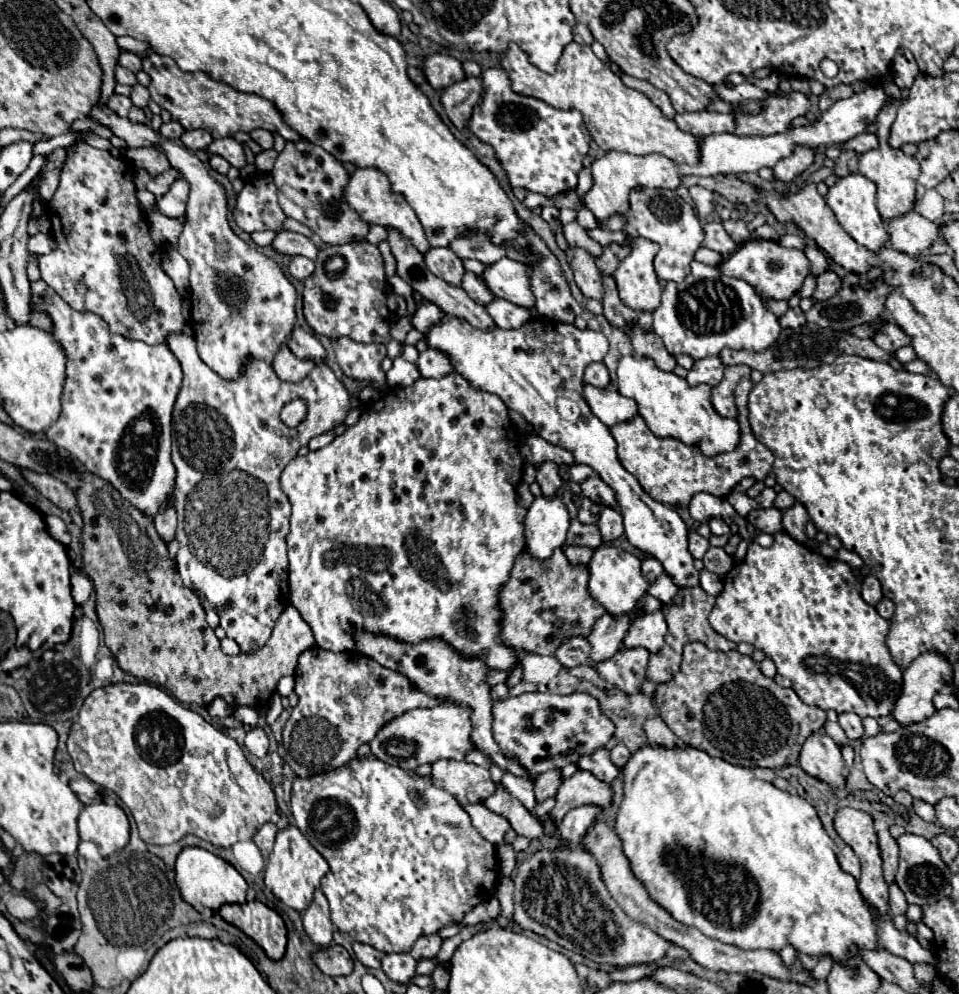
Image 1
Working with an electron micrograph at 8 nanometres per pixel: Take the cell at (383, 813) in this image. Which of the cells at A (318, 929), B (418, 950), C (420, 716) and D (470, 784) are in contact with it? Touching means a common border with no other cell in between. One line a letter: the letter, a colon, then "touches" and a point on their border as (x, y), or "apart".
A: touches (328, 907)
B: touches (421, 936)
C: touches (391, 764)
D: touches (444, 790)

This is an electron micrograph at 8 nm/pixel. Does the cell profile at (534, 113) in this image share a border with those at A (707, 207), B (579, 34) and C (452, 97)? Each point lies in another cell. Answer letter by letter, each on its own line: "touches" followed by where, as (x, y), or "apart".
A: apart
B: apart
C: touches (478, 101)

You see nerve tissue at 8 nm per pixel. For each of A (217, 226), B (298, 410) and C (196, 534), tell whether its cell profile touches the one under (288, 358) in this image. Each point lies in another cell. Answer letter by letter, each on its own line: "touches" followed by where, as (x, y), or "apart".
A: touches (277, 352)
B: apart
C: touches (290, 380)

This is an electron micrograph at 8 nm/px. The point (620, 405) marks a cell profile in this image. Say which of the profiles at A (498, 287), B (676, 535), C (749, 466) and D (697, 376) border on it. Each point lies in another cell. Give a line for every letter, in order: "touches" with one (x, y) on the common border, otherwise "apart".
A: apart
B: touches (590, 409)
C: touches (623, 421)
D: apart

